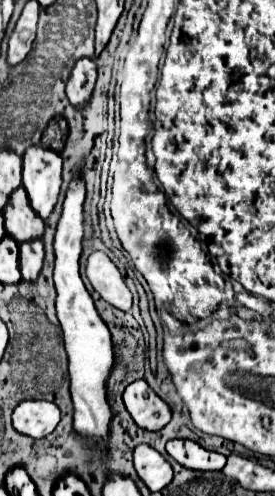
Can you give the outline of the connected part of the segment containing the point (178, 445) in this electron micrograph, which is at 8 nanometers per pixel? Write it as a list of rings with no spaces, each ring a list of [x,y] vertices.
[[[172,439],[166,443],[166,451],[174,461],[184,465],[186,469],[220,471],[226,465],[224,455],[216,451],[208,451],[190,439]]]

